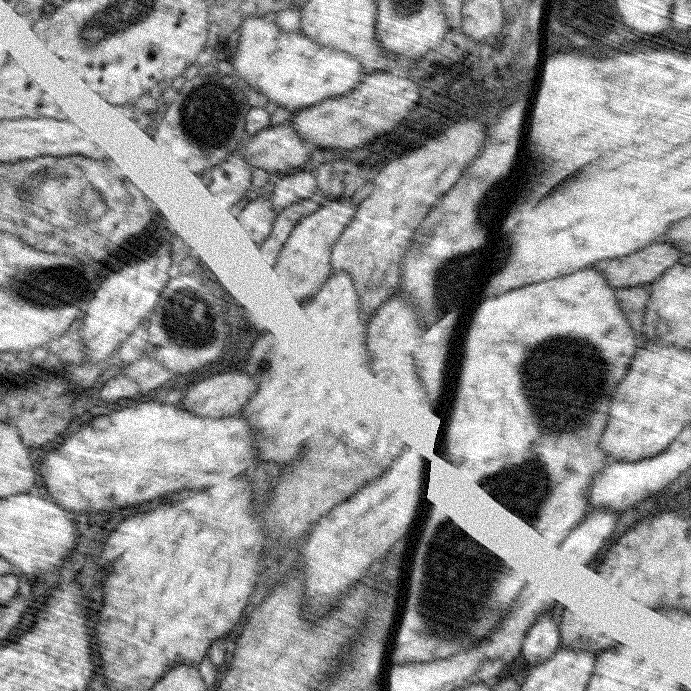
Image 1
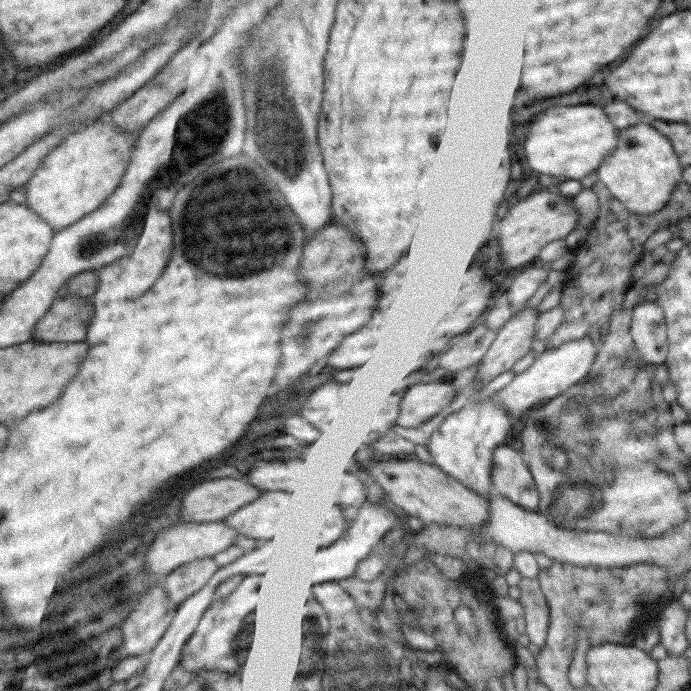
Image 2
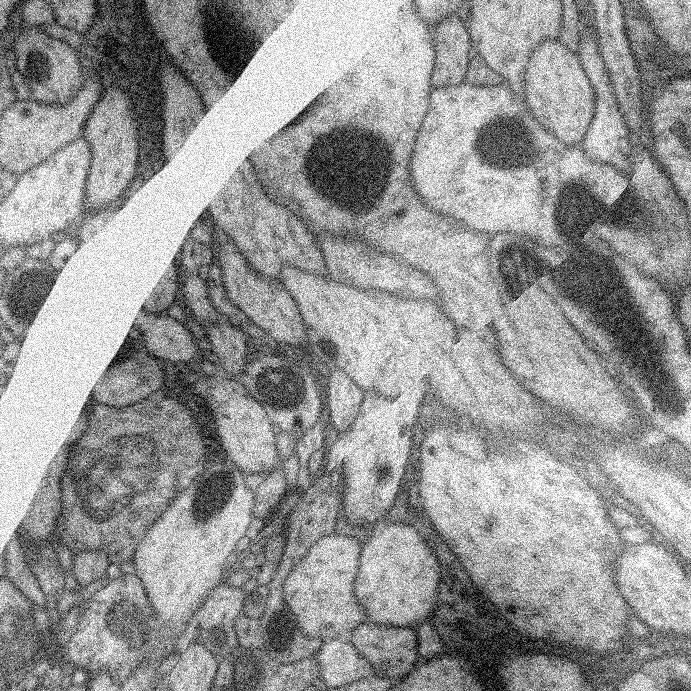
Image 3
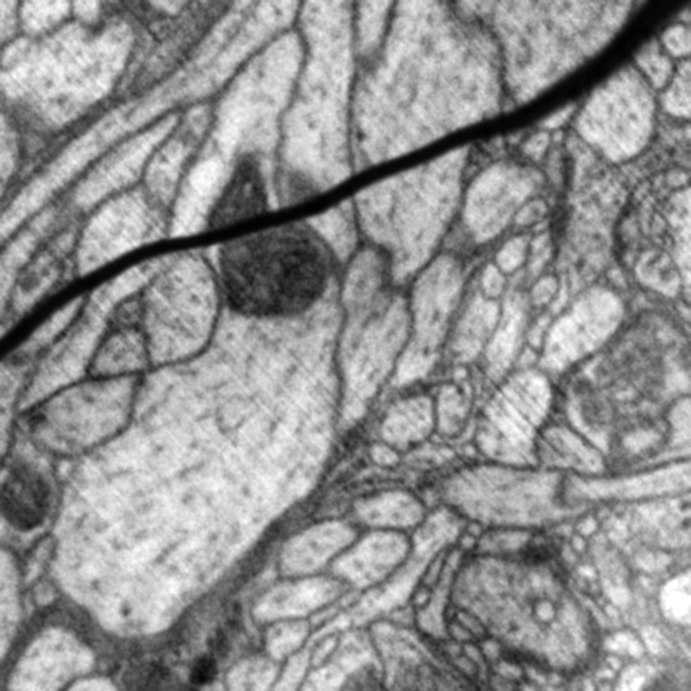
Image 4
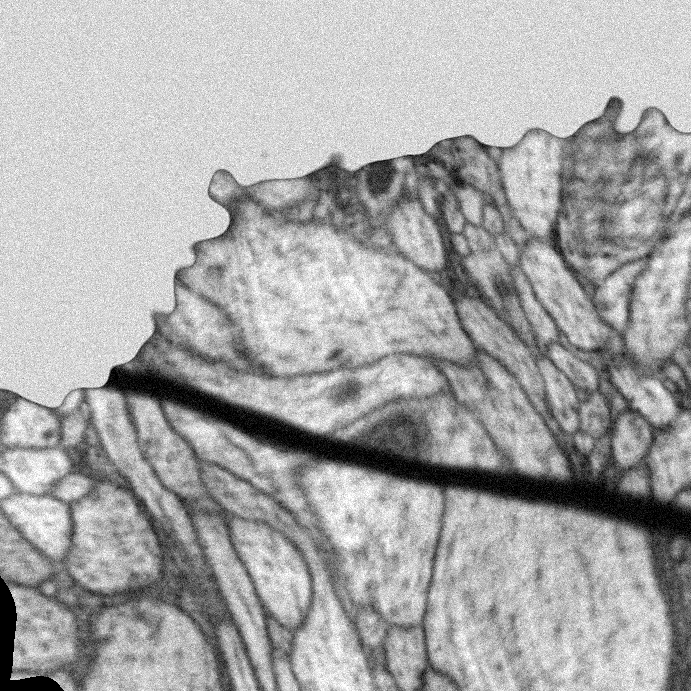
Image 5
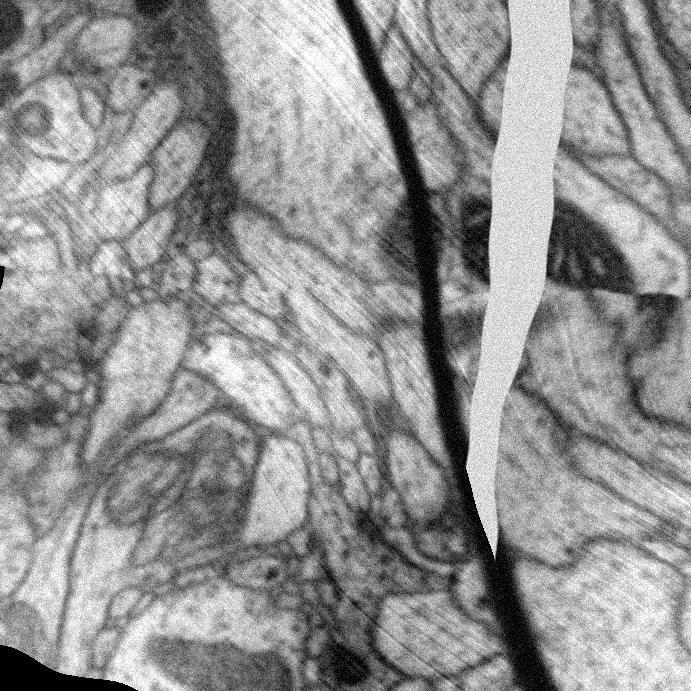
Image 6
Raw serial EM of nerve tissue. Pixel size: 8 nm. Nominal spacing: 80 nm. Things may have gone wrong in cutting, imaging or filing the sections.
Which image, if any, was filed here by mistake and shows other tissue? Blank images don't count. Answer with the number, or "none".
none

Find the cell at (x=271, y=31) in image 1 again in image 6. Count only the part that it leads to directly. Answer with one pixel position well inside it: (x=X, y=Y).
(x=120, y=209)

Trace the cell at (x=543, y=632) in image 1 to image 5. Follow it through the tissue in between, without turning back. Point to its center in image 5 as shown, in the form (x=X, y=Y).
(x=73, y=485)

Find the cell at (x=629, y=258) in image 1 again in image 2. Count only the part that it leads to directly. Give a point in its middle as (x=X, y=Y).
(x=69, y=320)

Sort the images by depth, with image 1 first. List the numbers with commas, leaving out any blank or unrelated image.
1, 3, 5, 6, 4, 2

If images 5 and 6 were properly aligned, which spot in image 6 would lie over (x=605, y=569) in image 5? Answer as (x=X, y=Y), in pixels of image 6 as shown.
(x=260, y=56)

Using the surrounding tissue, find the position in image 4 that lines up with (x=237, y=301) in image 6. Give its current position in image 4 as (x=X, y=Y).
(x=434, y=433)

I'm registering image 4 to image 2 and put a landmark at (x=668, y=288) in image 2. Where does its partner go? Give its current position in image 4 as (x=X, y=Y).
(x=668, y=234)

